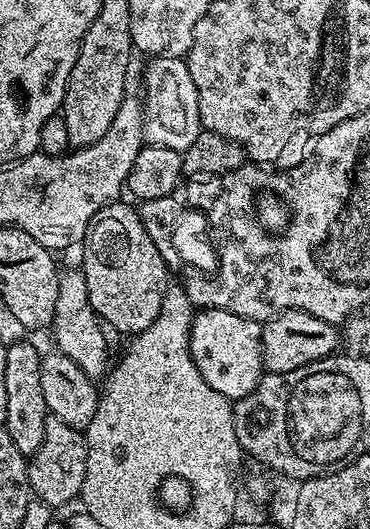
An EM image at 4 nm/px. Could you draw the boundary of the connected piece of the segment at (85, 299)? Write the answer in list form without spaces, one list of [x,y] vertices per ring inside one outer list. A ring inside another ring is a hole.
[[[64,269],[59,275],[57,308],[53,312],[49,334],[55,337],[54,349],[60,354],[69,356],[69,360],[76,362],[81,368],[81,372],[85,372],[85,376],[89,376],[92,380],[102,379],[109,370],[107,338],[103,335],[102,329],[104,330],[104,327],[101,325],[95,309],[89,304],[89,292],[82,269]]]

